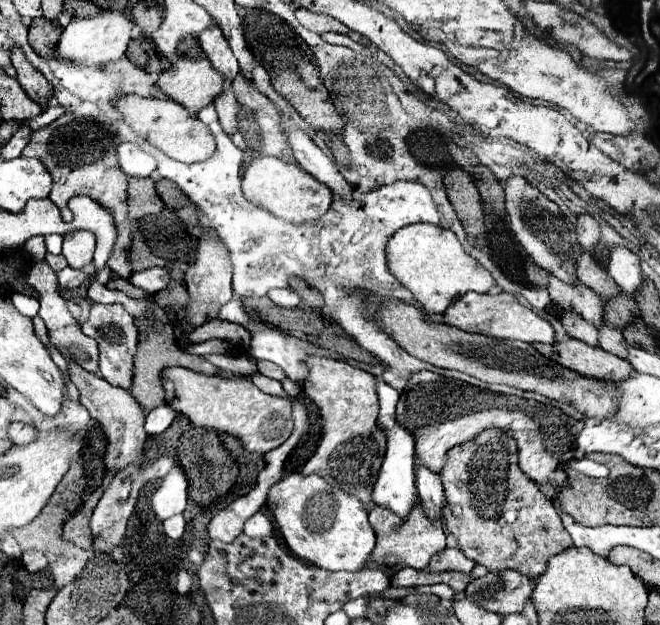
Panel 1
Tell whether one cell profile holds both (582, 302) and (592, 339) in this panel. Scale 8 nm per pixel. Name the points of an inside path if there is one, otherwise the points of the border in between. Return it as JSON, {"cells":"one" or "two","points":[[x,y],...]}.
{"cells":"two","points":[[565,310],[576,311],[576,313],[579,313],[584,319],[587,319],[588,321],[590,321],[590,323],[593,323],[597,328],[599,328]]}

